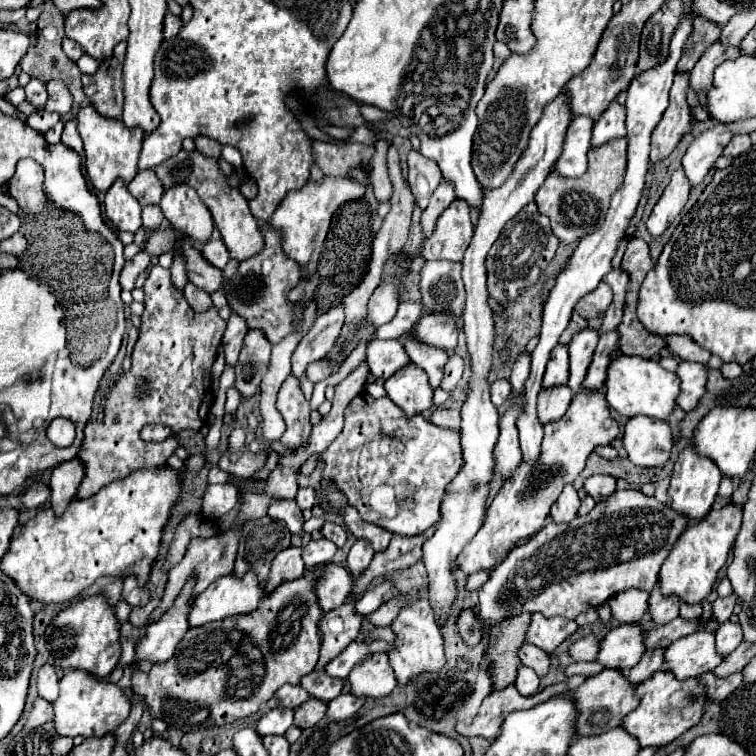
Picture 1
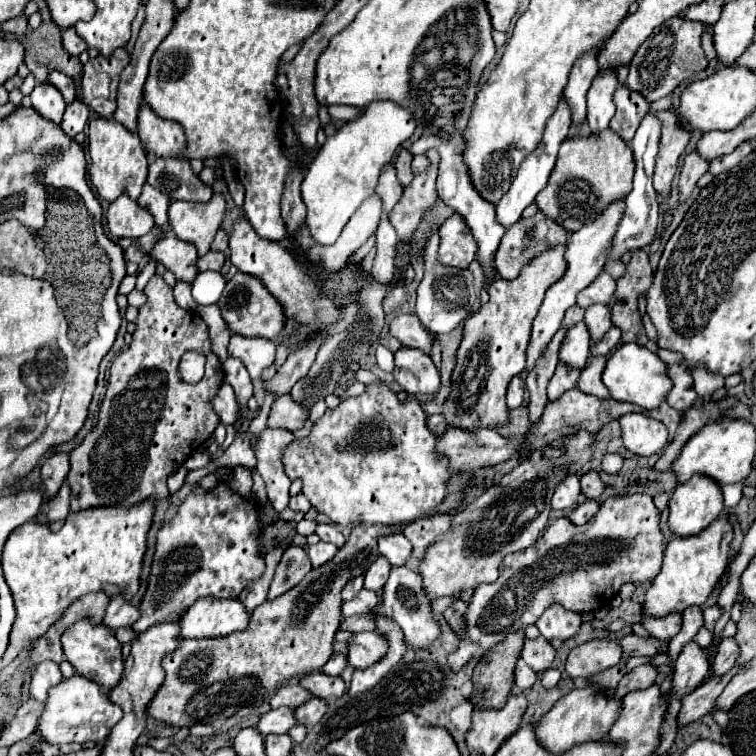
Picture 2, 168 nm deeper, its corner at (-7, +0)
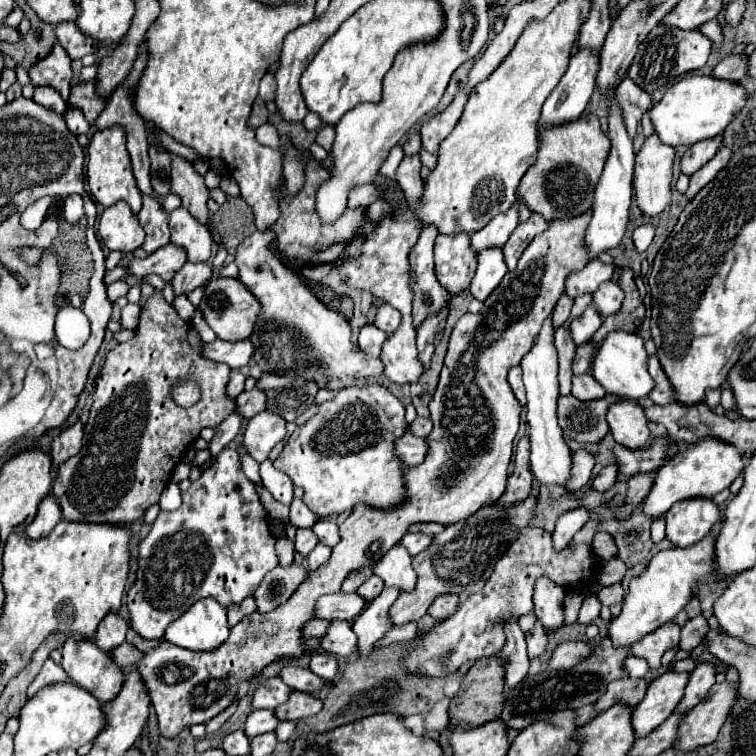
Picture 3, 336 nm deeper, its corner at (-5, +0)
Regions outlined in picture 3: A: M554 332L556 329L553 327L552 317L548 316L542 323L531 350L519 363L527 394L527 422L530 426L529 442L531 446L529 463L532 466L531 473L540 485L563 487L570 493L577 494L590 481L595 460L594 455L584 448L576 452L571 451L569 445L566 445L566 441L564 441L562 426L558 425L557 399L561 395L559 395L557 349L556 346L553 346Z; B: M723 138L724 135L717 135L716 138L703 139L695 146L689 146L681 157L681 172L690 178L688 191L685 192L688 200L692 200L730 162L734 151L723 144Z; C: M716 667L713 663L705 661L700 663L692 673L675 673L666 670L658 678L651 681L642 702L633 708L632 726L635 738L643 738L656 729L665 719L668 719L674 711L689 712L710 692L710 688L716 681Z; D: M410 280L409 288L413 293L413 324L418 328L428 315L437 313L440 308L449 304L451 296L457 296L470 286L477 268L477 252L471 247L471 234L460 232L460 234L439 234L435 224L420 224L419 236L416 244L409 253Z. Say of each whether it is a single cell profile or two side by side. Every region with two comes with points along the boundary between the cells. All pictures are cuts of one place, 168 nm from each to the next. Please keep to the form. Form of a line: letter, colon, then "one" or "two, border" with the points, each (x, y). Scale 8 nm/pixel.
A: two, border (573, 452), (571, 455), (571, 471), (565, 487)
B: two, border (722, 143), (717, 151), (689, 177)
C: two, border (689, 673), (687, 684), (675, 707), (676, 709)
D: two, border (438, 233), (435, 236), (432, 248), (434, 274), (436, 280), (451, 295)

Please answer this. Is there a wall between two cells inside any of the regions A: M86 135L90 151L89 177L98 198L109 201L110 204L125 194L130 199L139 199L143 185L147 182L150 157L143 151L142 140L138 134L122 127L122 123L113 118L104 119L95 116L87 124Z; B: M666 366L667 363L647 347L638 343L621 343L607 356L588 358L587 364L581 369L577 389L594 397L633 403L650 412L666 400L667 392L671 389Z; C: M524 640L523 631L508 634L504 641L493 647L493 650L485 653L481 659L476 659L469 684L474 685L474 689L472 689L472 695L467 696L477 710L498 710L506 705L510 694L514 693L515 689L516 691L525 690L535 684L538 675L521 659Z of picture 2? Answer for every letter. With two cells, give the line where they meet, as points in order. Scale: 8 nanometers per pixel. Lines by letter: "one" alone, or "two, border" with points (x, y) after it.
A: one
B: two, border (607, 356), (602, 368), (601, 380), (610, 397)
C: two, border (520, 658), (515, 663), (513, 669), (515, 688)

